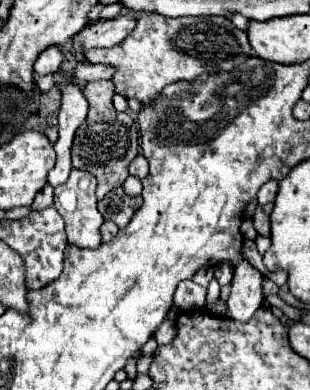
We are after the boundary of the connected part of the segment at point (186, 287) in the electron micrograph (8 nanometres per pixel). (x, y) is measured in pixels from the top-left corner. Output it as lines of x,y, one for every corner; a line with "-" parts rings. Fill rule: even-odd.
182,280
174,294
174,304
178,304
184,312
202,308
206,302
206,288
194,284
192,280

